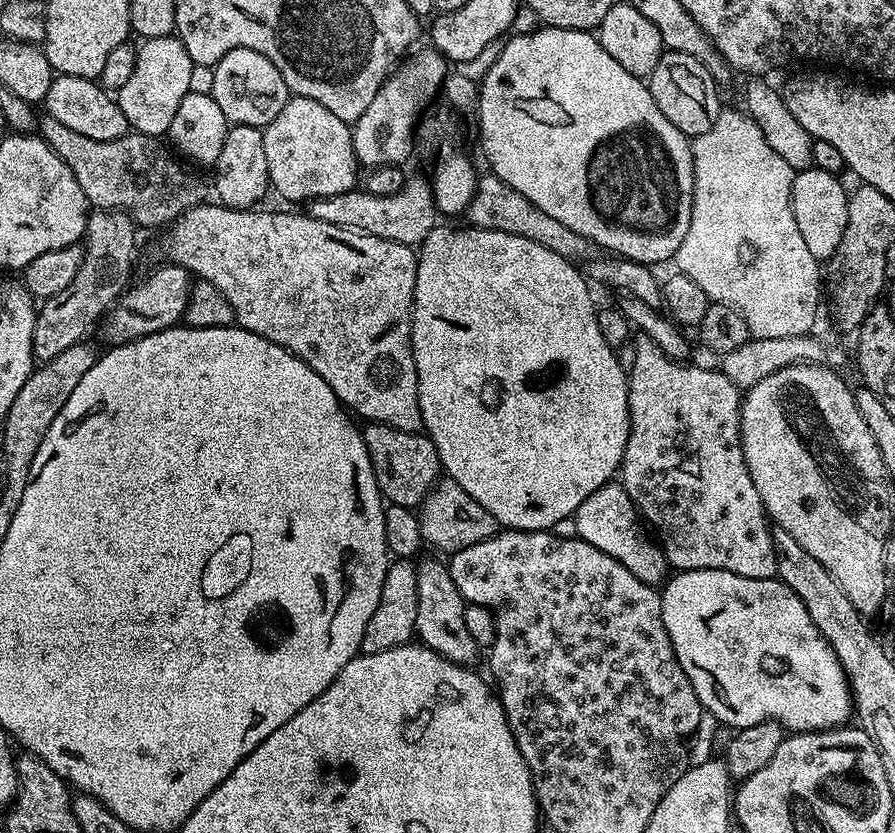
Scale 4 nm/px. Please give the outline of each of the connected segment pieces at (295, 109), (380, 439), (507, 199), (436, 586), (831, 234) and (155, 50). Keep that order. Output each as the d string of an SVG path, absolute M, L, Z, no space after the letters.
M292 96L282 106L278 118L263 129L264 149L266 150L266 166L268 167L268 183L280 196L288 200L321 200L327 196L341 196L343 192L351 192L357 187L356 168L358 161L352 145L352 129L342 118L330 114L326 106L314 102L310 98Z
M389 424L363 425L366 450L370 454L370 466L380 487L380 494L389 505L419 509L424 497L432 491L441 475L440 459L434 442L423 431L407 432Z
M491 174L481 175L477 179L476 189L466 209L467 216L467 223L471 227L498 230L506 234L518 234L518 238L530 238L530 242L538 242L538 246L546 246L546 250L554 250L554 254L562 254L562 258L573 262L587 261L594 252L591 240L582 238L582 234L574 234L574 230L570 230L570 226L562 226L562 222L550 218L550 214L538 210L538 206L534 206L534 202L530 202L530 198L522 198L522 194L518 194L518 190L506 186L506 182L502 182L502 178Z
M443 559L424 560L416 564L418 574L418 618L416 619L416 636L424 647L434 650L439 656L445 656L456 664L471 665L478 655L474 638L466 630L464 595L454 586L452 571Z
M815 166L801 169L792 179L792 213L805 245L818 262L826 262L833 256L845 233L849 193L839 180L835 173Z
M173 34L162 38L144 40L136 50L134 74L118 93L122 114L126 114L129 125L143 136L163 137L169 131L175 111L190 92L190 54L182 46L180 37Z

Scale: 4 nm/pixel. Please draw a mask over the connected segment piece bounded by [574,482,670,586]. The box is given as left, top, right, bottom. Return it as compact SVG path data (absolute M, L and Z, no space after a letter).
M609 482L594 490L594 494L590 494L590 498L586 498L582 506L578 506L574 523L574 532L579 539L590 542L590 546L598 546L602 554L610 554L610 558L622 562L622 566L626 566L626 570L630 570L634 578L653 586L665 583L670 565L664 556L664 549L644 533L645 525L637 513L636 503L632 501L630 494L626 494L623 484Z

